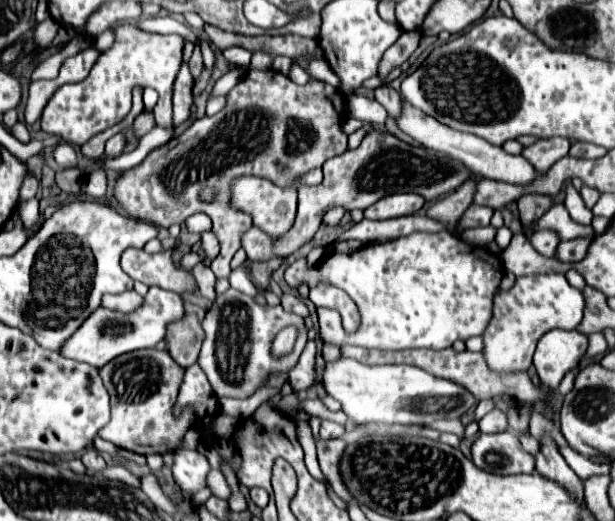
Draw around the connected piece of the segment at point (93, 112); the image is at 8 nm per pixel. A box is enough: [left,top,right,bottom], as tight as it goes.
[40,24,184,146]

